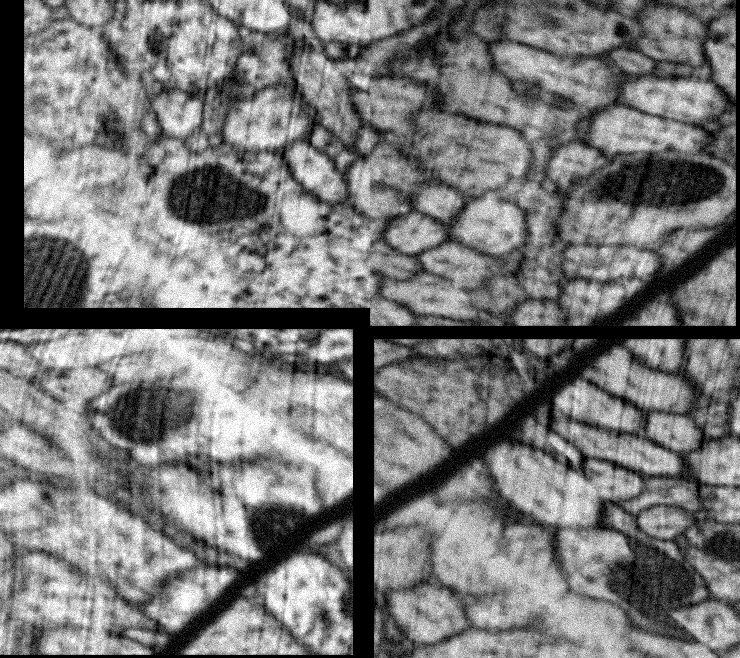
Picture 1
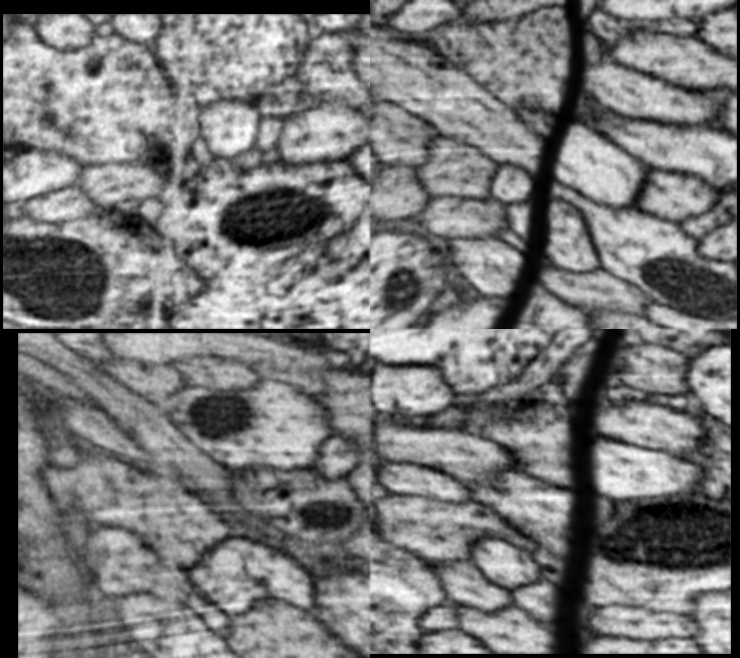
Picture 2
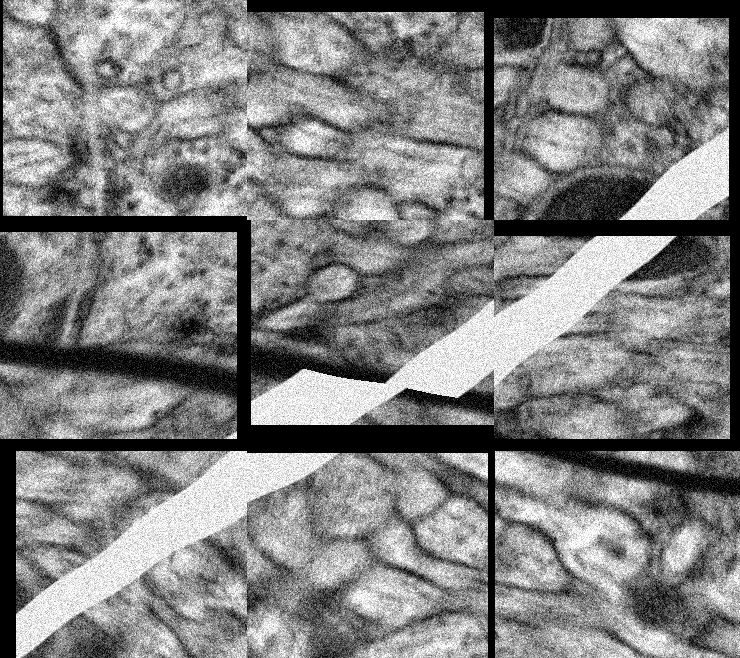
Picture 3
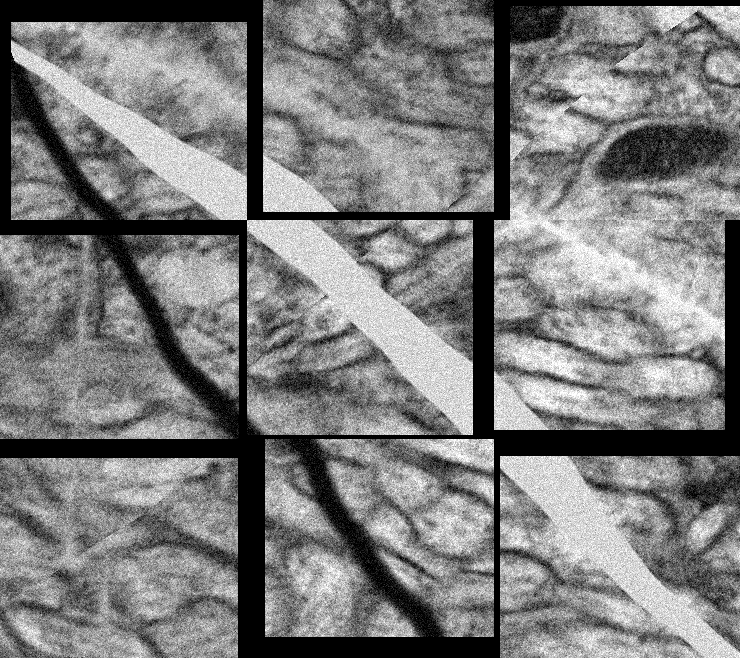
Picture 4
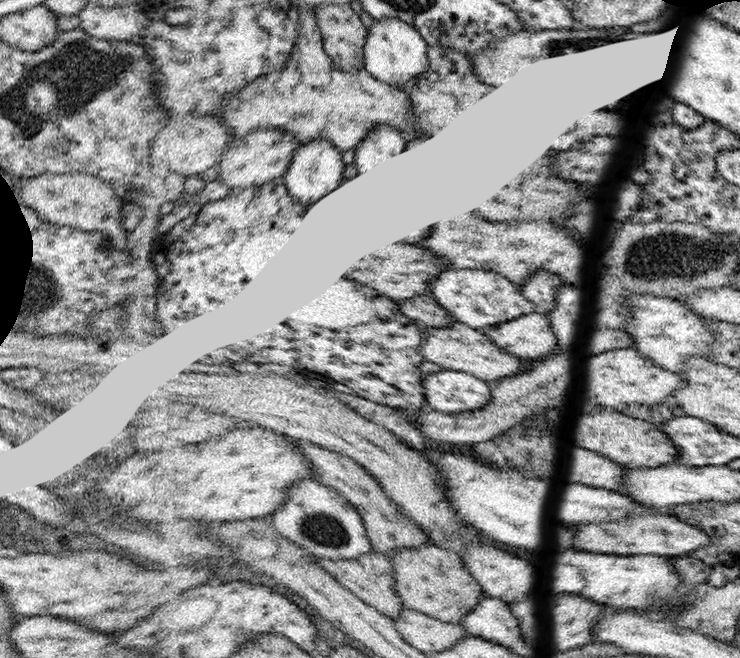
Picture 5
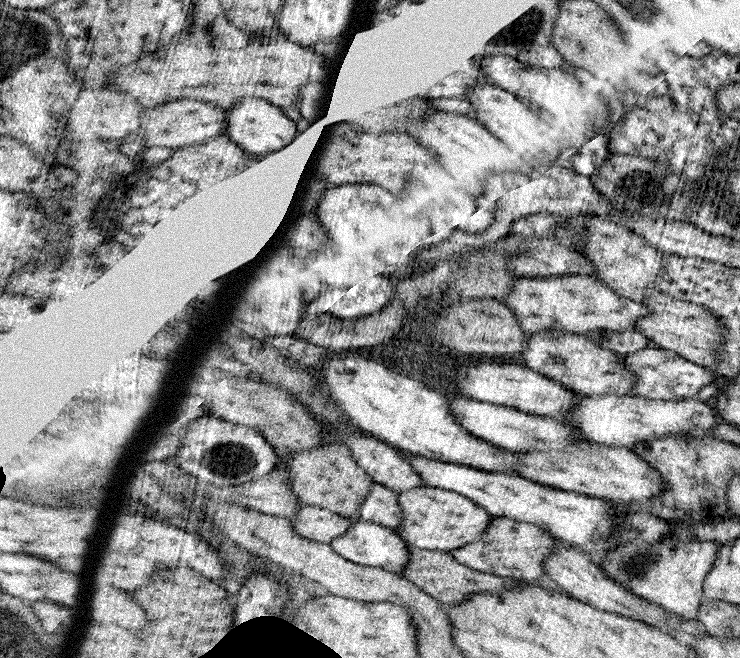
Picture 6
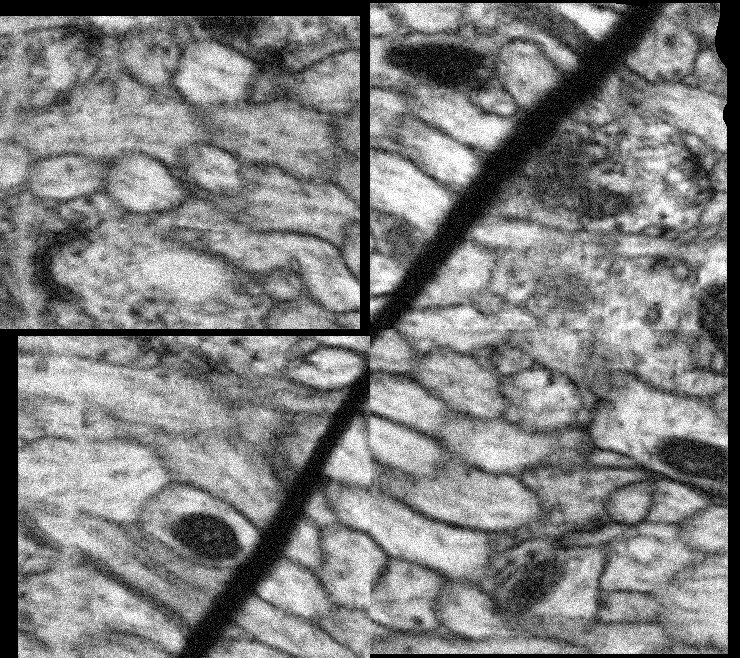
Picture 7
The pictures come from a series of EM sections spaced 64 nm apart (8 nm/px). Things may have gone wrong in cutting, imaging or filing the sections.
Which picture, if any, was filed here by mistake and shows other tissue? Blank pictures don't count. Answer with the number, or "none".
none

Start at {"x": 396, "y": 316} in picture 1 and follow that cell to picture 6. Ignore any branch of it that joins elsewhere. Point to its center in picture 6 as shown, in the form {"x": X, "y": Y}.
{"x": 358, "y": 293}

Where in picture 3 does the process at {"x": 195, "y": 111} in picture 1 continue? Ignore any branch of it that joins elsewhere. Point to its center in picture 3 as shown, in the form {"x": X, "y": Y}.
{"x": 132, "y": 110}

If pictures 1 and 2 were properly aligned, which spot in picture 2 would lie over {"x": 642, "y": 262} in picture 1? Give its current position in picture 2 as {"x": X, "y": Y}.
{"x": 694, "y": 625}

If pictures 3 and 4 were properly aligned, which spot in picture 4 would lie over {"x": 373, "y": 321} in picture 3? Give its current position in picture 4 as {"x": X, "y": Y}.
{"x": 370, "y": 357}

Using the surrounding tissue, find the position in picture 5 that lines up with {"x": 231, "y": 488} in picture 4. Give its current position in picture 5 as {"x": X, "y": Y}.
{"x": 301, "y": 531}

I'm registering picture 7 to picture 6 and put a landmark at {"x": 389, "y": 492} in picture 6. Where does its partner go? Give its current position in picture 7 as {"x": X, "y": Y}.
{"x": 316, "y": 533}

